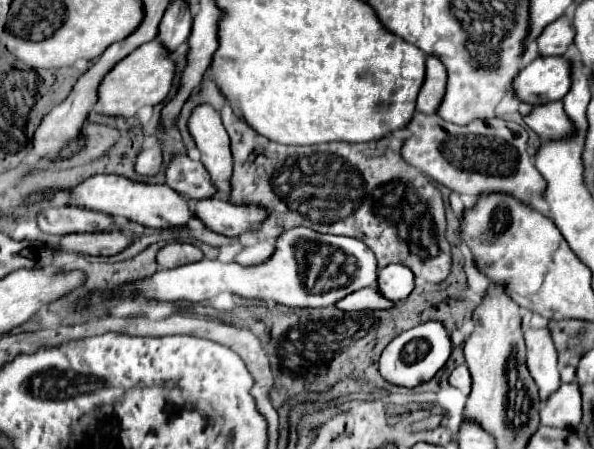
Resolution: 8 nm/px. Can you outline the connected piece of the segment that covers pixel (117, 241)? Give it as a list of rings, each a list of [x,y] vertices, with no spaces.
[[[120,230],[112,232],[90,232],[90,234],[68,234],[60,240],[60,250],[78,250],[92,256],[114,256],[132,244],[132,236]]]

